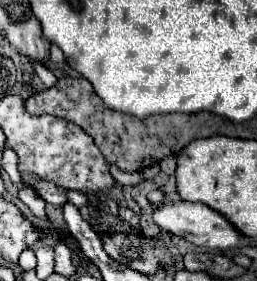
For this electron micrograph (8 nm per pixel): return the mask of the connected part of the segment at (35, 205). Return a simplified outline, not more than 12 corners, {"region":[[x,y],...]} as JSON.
{"region":[[31,187],[18,194],[37,217],[45,217],[45,200]]}

